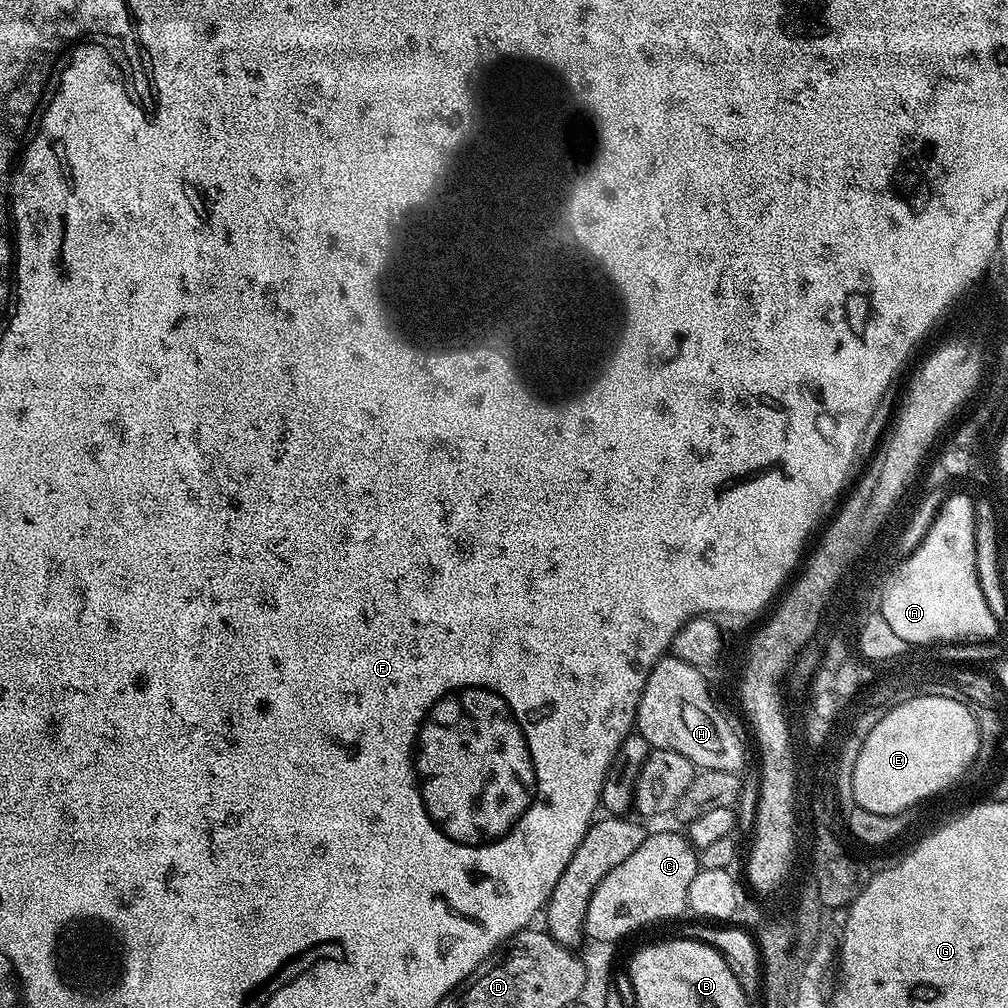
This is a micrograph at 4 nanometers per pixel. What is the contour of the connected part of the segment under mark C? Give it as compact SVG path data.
M676 832L645 835L642 846L598 882L598 890L594 890L586 910L585 937L620 942L623 936L630 935L643 924L685 915L690 882L694 882L697 871L698 852L688 843L687 835L680 833L679 836Z

